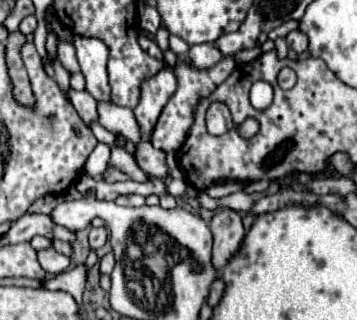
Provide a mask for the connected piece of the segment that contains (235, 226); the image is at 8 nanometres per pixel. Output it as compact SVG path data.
M223 209L217 211L211 219L213 233L213 265L221 271L235 253L239 253L239 245L243 245L245 227L235 211Z

